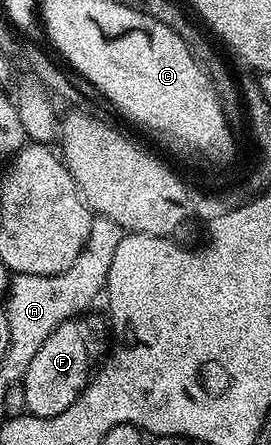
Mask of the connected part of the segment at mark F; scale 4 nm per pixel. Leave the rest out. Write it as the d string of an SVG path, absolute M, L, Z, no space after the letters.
M80 319L64 320L53 330L51 335L48 336L46 343L42 343L42 347L38 347L38 355L34 355L34 359L30 359L29 369L25 371L24 404L27 412L34 417L53 417L54 415L62 415L62 411L66 411L66 407L70 407L79 399L89 380L88 337L84 334L84 325L80 322Z

